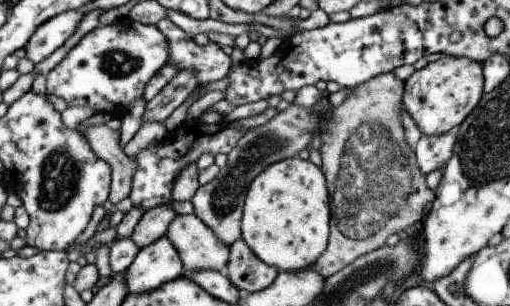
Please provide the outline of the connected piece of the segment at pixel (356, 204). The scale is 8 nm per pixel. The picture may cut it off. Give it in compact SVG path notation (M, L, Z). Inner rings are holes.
M391 72L386 74L379 74L378 76L368 79L366 82L355 86L355 91L341 105L332 107L332 110L326 118L326 131L321 132L320 140L320 156L322 164L319 167L323 174L324 180L326 181L326 188L329 194L330 203L328 204L329 209L329 231L326 248L319 254L319 257L312 263L311 269L317 272L321 277L326 278L327 276L333 275L340 269L343 269L345 265L349 265L357 256L369 253L379 246L385 244L385 239L392 233L399 233L403 231L405 227L413 225L413 223L420 221L421 213L423 213L423 207L427 203L432 203L434 198L434 191L427 188L425 184L425 176L419 171L417 162L415 161L415 154L409 149L409 146L405 143L403 134L403 128L400 122L399 112L403 105L402 93L404 92L404 82L396 79Z

